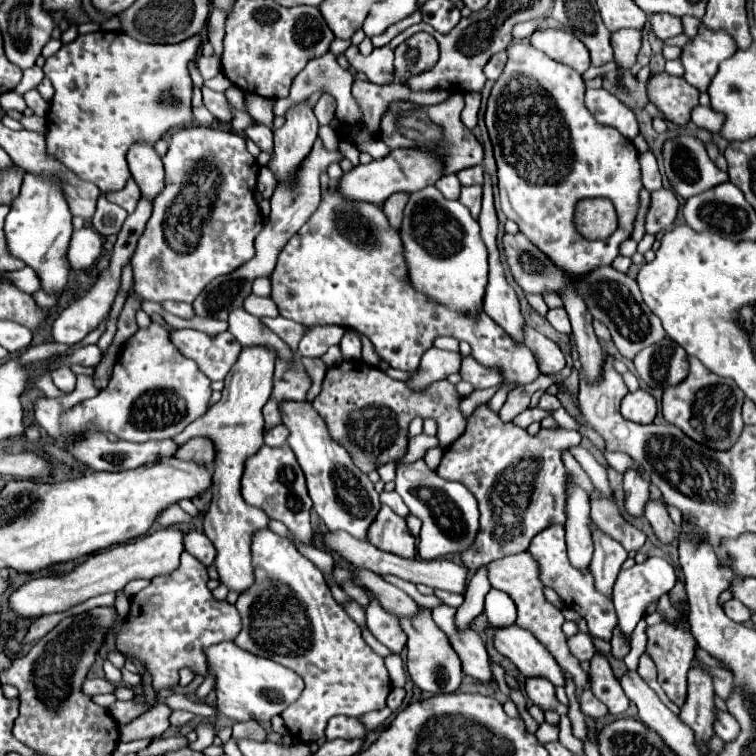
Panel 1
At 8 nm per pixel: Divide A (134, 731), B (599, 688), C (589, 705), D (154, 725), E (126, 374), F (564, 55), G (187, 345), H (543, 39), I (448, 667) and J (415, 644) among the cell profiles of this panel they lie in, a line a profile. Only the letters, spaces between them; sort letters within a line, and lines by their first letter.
A D
B
C
E
F H
G
I J

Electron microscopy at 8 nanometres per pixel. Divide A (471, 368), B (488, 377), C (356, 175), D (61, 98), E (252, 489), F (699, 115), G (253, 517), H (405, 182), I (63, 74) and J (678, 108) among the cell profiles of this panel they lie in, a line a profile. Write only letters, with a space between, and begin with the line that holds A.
A B
C H
D I
E
F
G
J

